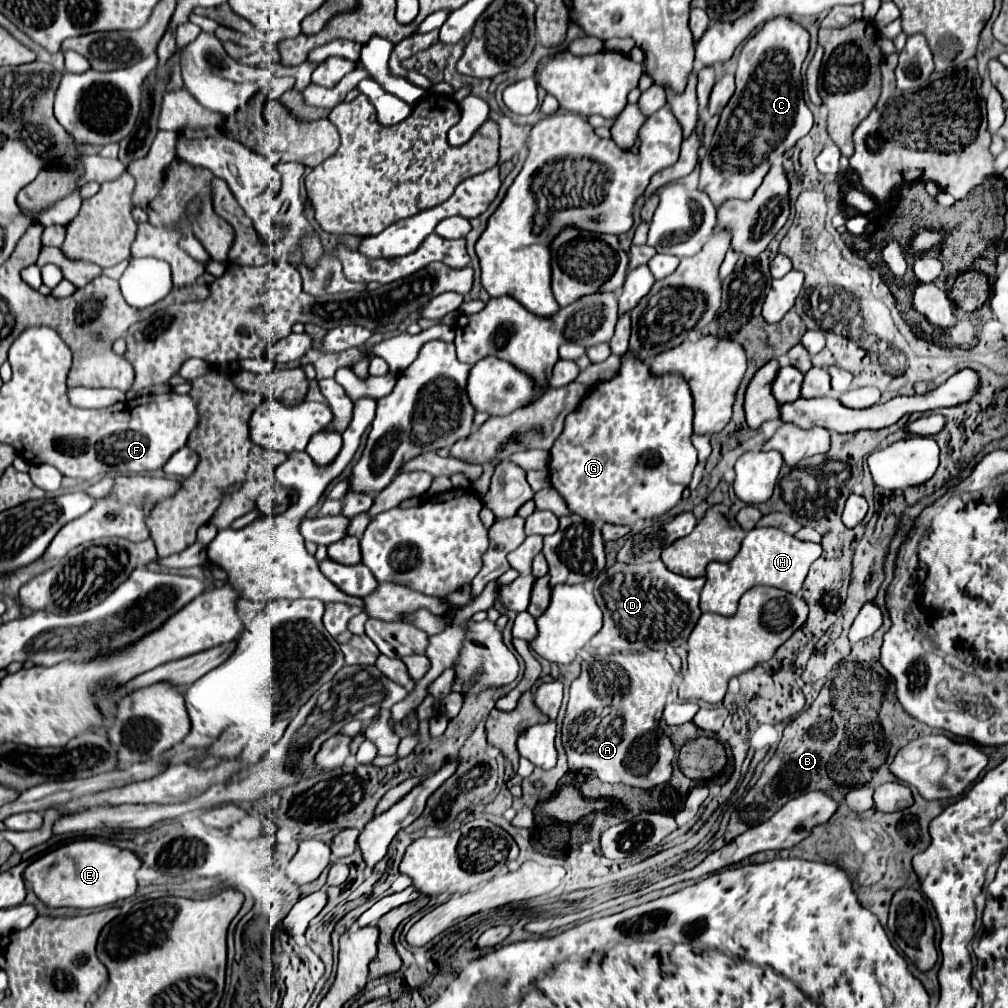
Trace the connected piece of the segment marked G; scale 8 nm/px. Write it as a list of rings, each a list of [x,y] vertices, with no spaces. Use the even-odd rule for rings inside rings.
[[[624,353],[622,365],[620,365],[616,377],[612,377],[610,381],[600,381],[600,383],[592,385],[590,393],[582,401],[582,405],[578,405],[578,409],[574,409],[572,413],[568,413],[568,417],[564,421],[564,431],[558,435],[558,439],[554,441],[554,445],[550,449],[550,461],[548,461],[550,483],[560,493],[560,497],[566,501],[568,509],[576,515],[582,515],[586,521],[604,521],[604,523],[612,523],[612,525],[634,525],[638,519],[660,517],[660,515],[668,513],[680,501],[680,491],[684,487],[688,487],[688,483],[692,481],[692,473],[696,467],[696,449],[690,439],[692,437],[692,415],[694,415],[692,393],[690,393],[686,379],[680,373],[654,375],[648,363],[634,361],[634,357],[630,357],[630,353]]]

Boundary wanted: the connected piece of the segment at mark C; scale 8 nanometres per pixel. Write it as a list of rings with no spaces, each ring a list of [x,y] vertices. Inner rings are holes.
[[[776,17],[752,35],[738,57],[736,91],[720,115],[718,129],[712,137],[706,157],[700,167],[700,185],[710,201],[718,207],[724,199],[750,199],[770,161],[788,151],[800,137],[812,129],[812,113],[802,97],[800,67],[810,49],[810,35],[788,17]]]

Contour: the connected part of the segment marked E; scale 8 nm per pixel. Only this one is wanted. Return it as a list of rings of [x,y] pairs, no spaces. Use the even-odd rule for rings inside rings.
[[[78,839],[32,861],[24,871],[24,879],[46,907],[94,909],[132,897],[138,889],[136,873],[140,867],[142,861],[128,849],[100,839]]]

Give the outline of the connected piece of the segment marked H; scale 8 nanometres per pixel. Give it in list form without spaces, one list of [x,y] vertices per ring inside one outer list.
[[[756,527],[746,533],[738,555],[730,563],[710,563],[706,573],[706,585],[700,595],[702,613],[718,613],[730,617],[736,613],[738,599],[756,585],[770,585],[788,593],[798,593],[808,575],[810,565],[822,555],[818,543],[806,543],[794,535],[774,527]]]

